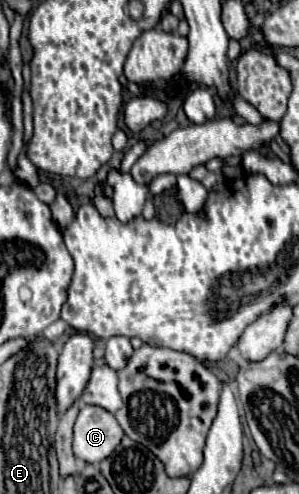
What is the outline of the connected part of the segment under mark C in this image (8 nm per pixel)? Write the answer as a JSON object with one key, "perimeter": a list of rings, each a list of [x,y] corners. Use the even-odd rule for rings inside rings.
{"perimeter":[[[84,404],[80,408],[76,424],[74,424],[74,456],[84,460],[86,464],[100,464],[116,450],[122,436],[124,436],[124,430],[118,426],[114,414],[106,412],[104,408]]]}

